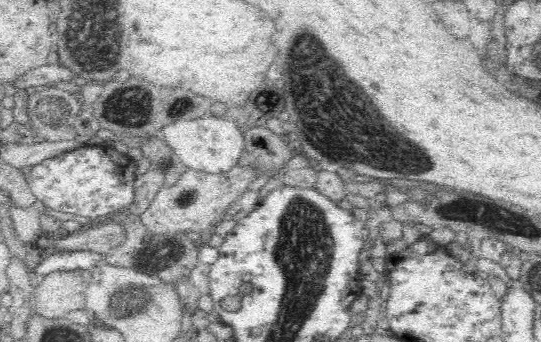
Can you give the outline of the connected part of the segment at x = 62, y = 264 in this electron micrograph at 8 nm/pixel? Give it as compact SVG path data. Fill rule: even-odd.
M57 250L37 264L34 270L34 276L35 278L46 276L47 272L53 272L54 270L92 270L95 266L100 264L101 259L102 256L92 250Z

